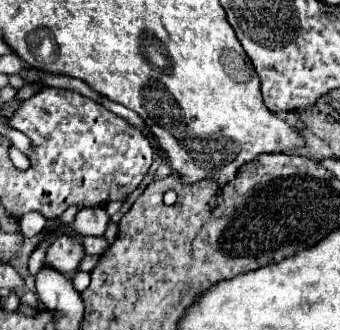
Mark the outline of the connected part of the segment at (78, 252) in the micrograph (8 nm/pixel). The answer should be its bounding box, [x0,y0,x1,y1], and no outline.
[44,235,84,275]

